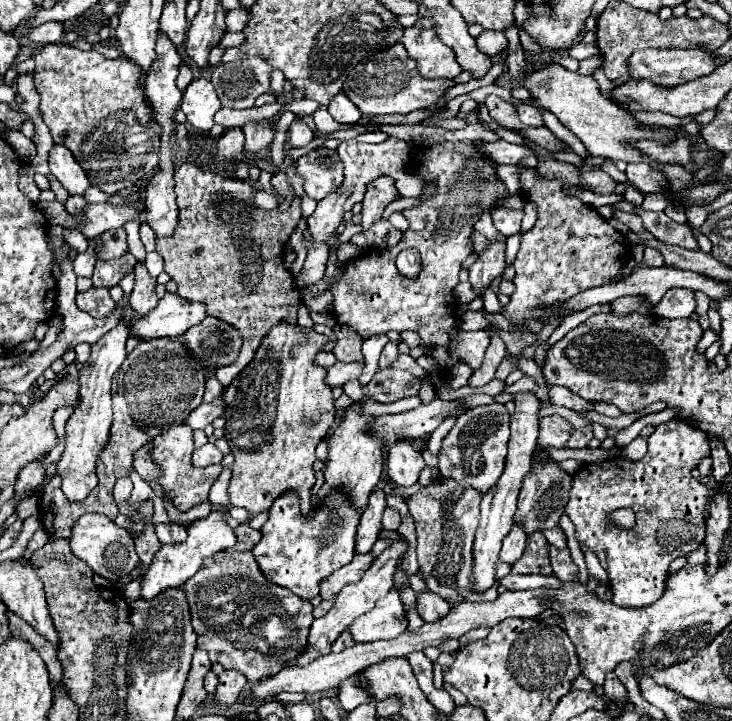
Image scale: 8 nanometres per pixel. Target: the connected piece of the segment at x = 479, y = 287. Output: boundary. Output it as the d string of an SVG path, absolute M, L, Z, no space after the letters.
M490 242L490 246L482 254L478 254L476 262L468 268L470 274L468 280L478 296L482 296L484 288L488 288L490 282L504 272L506 266L504 250L506 250L504 242Z

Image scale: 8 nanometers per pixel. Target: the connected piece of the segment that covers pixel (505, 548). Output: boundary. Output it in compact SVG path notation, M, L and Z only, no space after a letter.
M512 526L512 530L508 532L508 536L504 538L502 542L502 550L500 550L500 560L506 562L506 564L514 564L522 552L524 552L524 546L526 546L526 532L522 528L516 528Z

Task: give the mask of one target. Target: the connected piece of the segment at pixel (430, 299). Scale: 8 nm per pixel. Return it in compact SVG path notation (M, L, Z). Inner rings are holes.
M442 142L432 148L422 148L416 172L426 178L426 182L436 182L438 194L422 200L416 208L404 210L410 228L404 232L402 240L390 250L368 250L350 260L344 264L338 280L322 278L314 284L302 286L306 296L318 296L326 290L332 292L336 322L354 328L364 340L390 330L416 330L422 336L424 356L434 358L444 376L448 376L448 372L460 362L478 370L490 344L488 330L460 330L452 294L458 284L460 264L472 254L470 236L476 220L482 210L492 210L496 206L494 196L506 190L504 182L496 176L496 166L490 160L484 160L484 156L472 152L476 144L482 142ZM404 248L416 248L422 256L422 268L416 278L406 278L396 270L396 254Z

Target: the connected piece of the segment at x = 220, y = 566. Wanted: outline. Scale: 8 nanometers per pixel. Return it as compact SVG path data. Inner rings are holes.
M216 552L204 560L202 568L192 578L182 584L182 590L186 592L192 626L198 634L198 648L208 652L210 662L218 662L226 670L234 668L242 672L254 684L280 672L286 662L306 648L310 624L314 620L312 604L308 600L300 600L286 588L268 582L250 552Z

